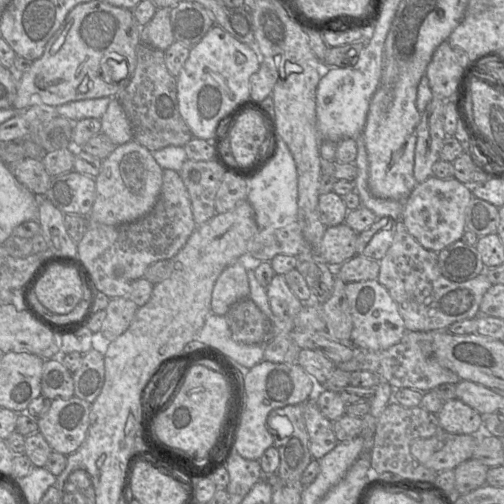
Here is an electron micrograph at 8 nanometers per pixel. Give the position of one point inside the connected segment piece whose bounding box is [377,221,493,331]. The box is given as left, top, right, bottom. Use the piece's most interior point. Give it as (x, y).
(427, 301)

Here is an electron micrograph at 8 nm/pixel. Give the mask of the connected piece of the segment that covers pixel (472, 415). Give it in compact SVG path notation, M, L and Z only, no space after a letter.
M459 399L444 402L436 415L441 430L451 434L480 433L483 424L483 416Z

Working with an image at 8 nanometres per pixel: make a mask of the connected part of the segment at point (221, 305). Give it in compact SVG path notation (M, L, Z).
M240 261L223 270L217 278L211 300L211 312L226 316L229 309L238 301L249 297L248 273Z

